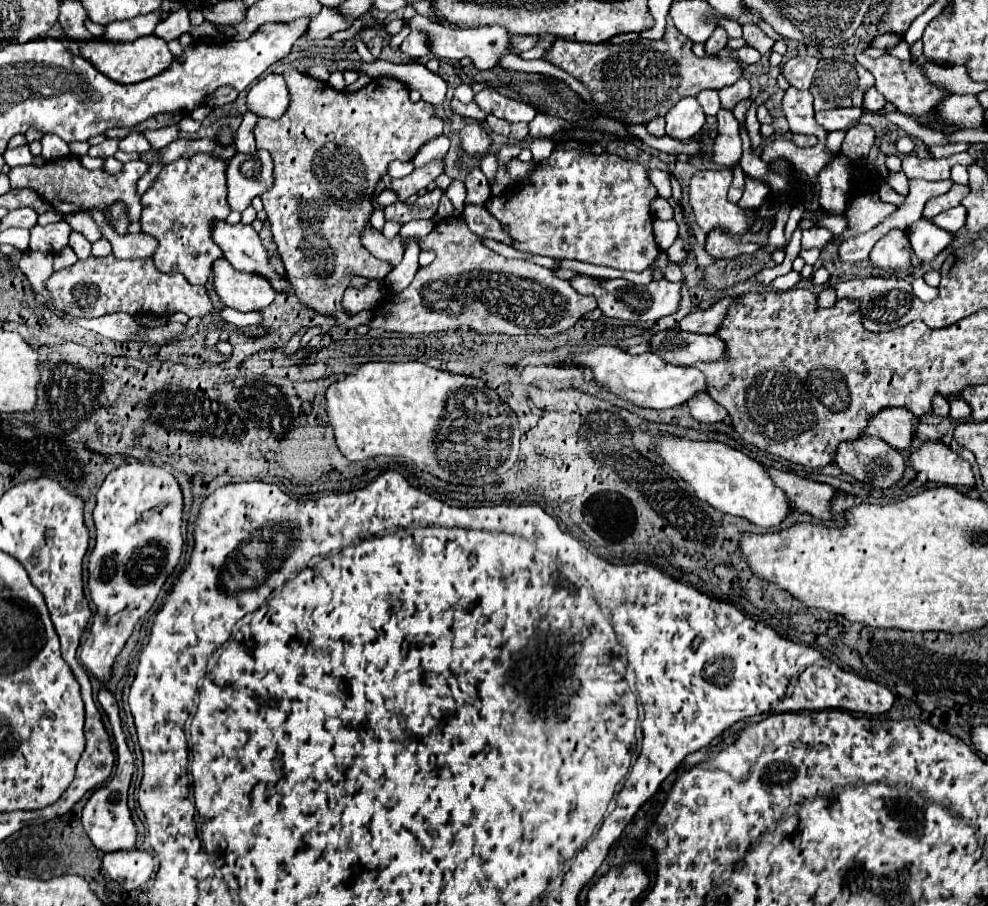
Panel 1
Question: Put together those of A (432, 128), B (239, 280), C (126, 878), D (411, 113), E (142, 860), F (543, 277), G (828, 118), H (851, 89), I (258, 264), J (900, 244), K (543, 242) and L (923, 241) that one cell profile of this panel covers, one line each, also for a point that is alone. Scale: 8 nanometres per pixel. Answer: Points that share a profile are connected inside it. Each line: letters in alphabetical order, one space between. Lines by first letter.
A D
B
C E
F
G
H
I
J
K
L

